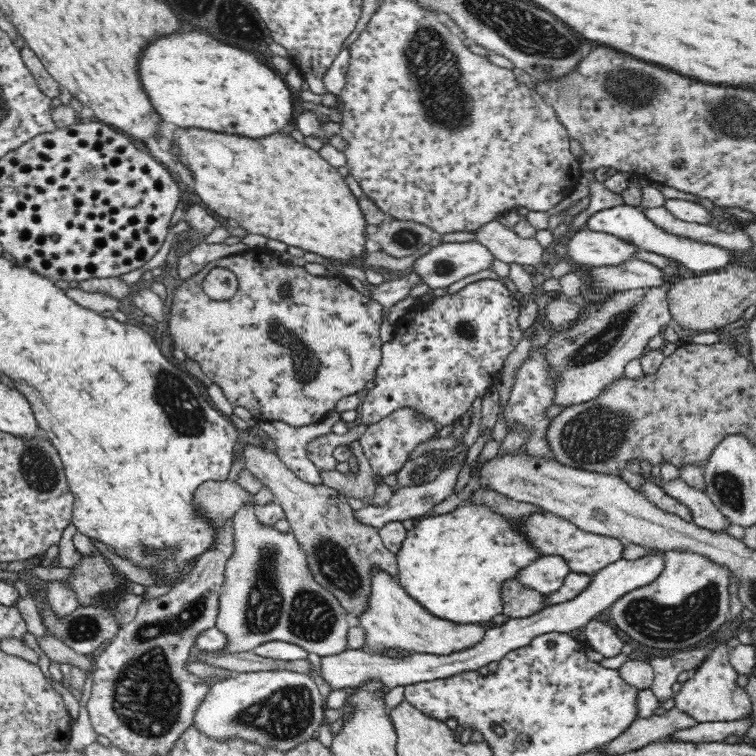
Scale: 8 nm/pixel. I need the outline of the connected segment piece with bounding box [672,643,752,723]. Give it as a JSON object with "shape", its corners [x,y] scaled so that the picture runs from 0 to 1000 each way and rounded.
{"shape":[[[952,851],[926,876],[917,896],[901,905],[899,913],[889,923],[892,935],[921,951],[923,956],[983,951],[995,939],[995,929],[984,911],[974,906],[974,897],[976,890],[966,878],[963,858],[958,851]]]}

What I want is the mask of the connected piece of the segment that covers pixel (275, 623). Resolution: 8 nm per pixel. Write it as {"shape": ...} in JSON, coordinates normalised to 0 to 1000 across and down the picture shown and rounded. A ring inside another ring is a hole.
{"shape":[[[323,668],[307,683],[307,724],[310,730],[299,743],[296,775],[291,779],[290,808],[284,829],[300,841],[298,862],[335,861],[352,849],[372,847],[394,852],[407,862],[422,868],[437,868],[458,860],[460,839],[459,807],[450,795],[421,774],[410,754],[405,729],[384,700],[372,704],[360,694],[347,693],[333,668]]]}

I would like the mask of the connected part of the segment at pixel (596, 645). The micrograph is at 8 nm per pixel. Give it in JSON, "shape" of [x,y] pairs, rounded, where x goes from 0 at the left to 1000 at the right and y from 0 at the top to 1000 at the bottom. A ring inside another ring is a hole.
{"shape":[[[783,819],[771,839],[780,851],[779,856],[795,862],[799,869],[810,870],[823,865],[825,849],[804,825]]]}

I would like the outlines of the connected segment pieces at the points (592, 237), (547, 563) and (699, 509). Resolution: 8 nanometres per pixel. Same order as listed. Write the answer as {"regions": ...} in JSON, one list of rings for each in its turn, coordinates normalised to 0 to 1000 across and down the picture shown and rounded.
{"regions":[[[[783,302],[761,304],[754,310],[750,323],[750,339],[761,347],[786,353],[816,353],[829,344],[841,343],[847,332],[854,332],[811,310]]],[[[717,734],[685,758],[684,767],[717,786],[730,786],[745,775],[754,750],[742,735]]],[[[902,634],[881,636],[874,644],[889,659],[907,668],[917,680],[917,689],[929,698],[947,704],[959,704],[967,694],[964,685],[958,683],[934,649],[913,644]]]]}

